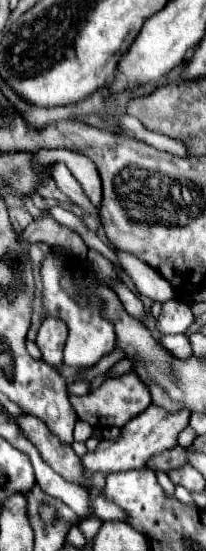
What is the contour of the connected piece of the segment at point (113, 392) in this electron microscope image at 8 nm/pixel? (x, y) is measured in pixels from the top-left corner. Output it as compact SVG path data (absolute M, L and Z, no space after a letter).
M127 372L117 378L107 378L97 390L93 390L85 396L71 396L69 400L77 412L77 418L89 422L93 428L99 428L99 430L111 428L111 426L123 428L123 424L127 424L127 420L139 416L151 404L147 386L139 380L139 376L135 376L135 372Z

